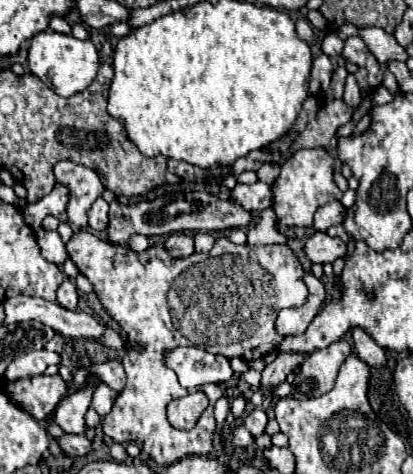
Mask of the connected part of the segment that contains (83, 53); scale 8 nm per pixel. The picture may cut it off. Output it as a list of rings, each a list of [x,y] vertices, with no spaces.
[[[39,32],[31,40],[29,68],[39,80],[43,80],[59,96],[69,98],[77,92],[83,92],[95,80],[99,68],[99,52],[91,40],[77,40],[73,36],[57,32]]]

